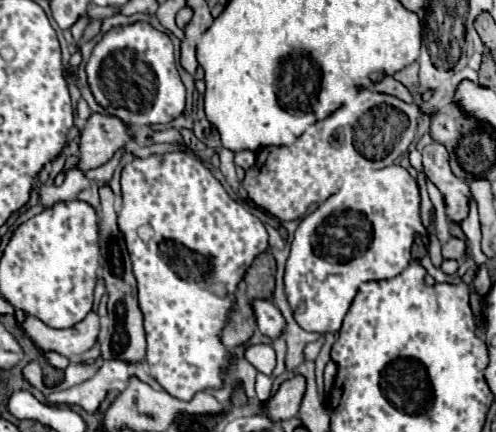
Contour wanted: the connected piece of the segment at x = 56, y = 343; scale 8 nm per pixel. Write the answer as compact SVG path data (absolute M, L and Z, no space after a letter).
M89 312L89 316L85 316L85 320L81 320L81 324L75 324L65 330L55 330L55 328L49 328L47 324L43 324L39 318L27 316L21 326L23 326L25 334L31 340L35 340L35 346L39 346L43 352L53 350L53 352L59 352L69 358L75 354L83 354L95 346L99 328L101 328L101 320L99 320L97 312Z

